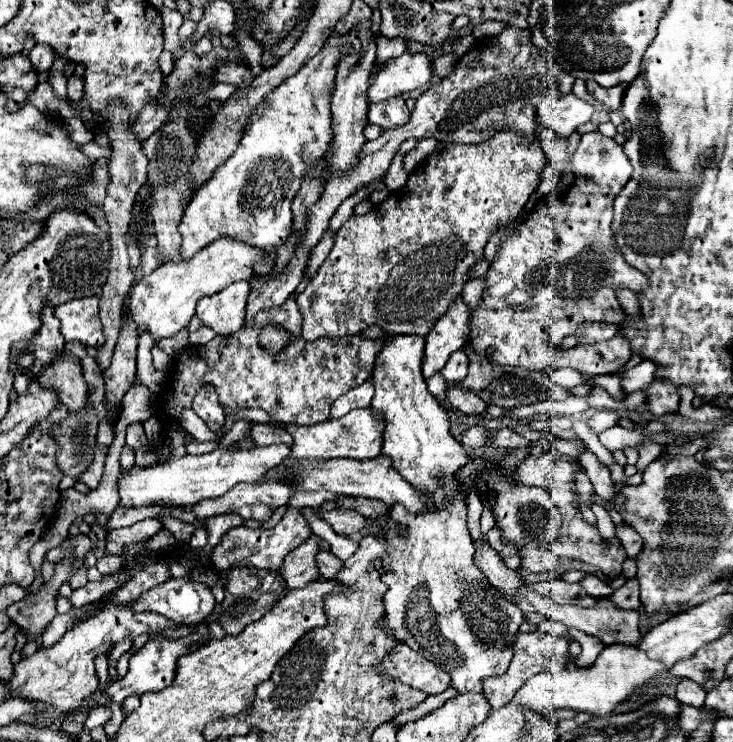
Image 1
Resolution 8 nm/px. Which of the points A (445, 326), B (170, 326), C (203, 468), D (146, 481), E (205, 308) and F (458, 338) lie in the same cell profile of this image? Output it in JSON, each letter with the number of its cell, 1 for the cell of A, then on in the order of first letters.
{"A":1,"B":2,"C":3,"D":3,"E":4,"F":1}

